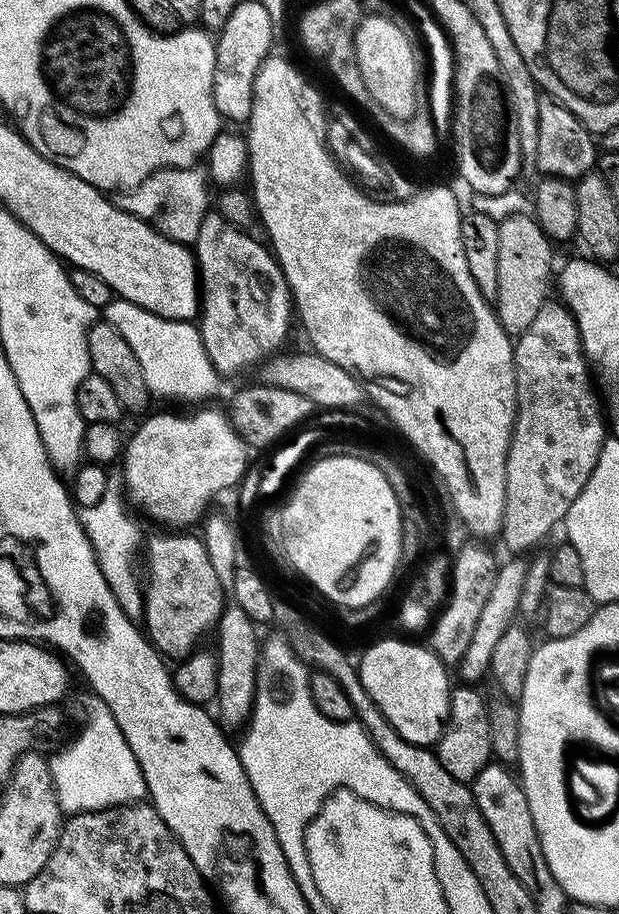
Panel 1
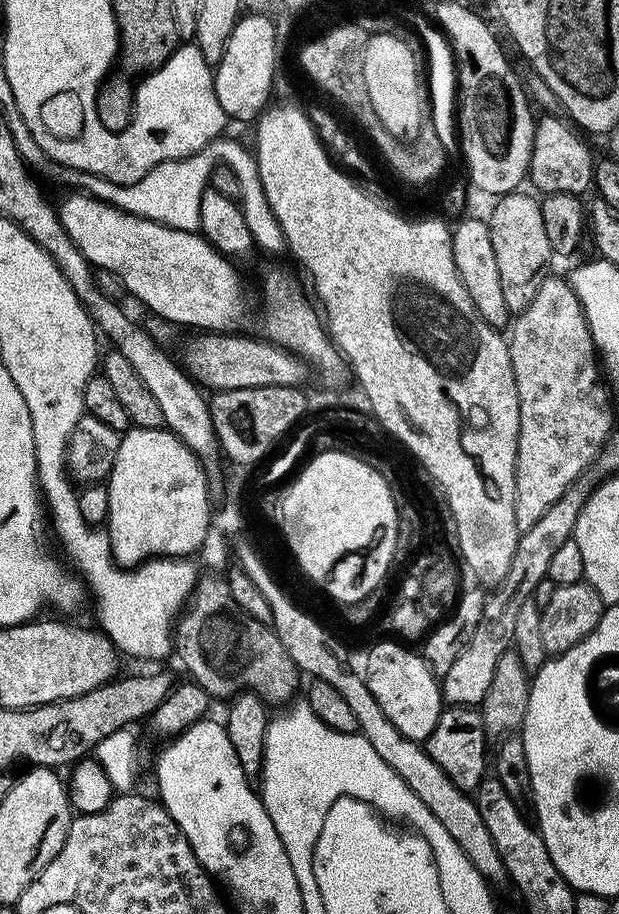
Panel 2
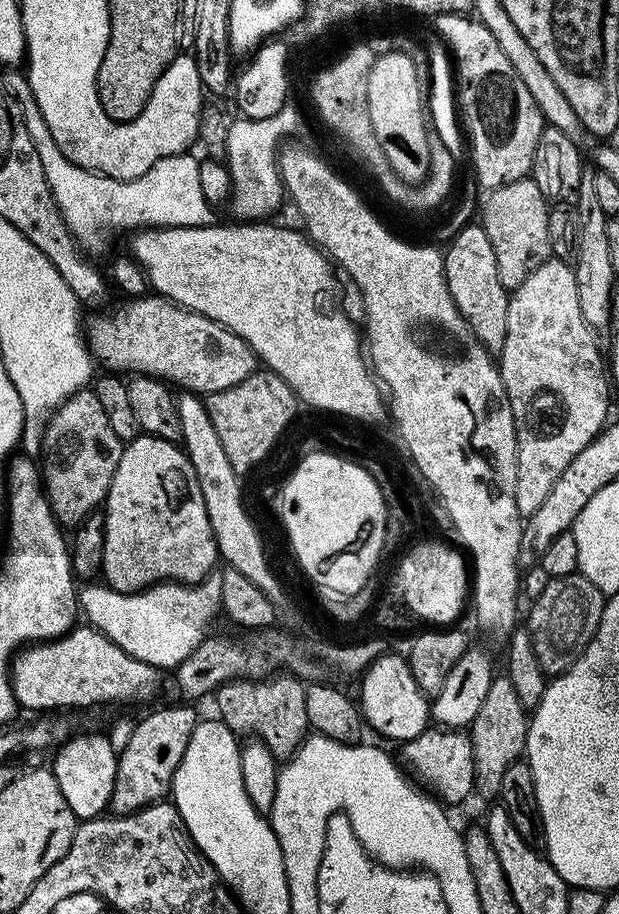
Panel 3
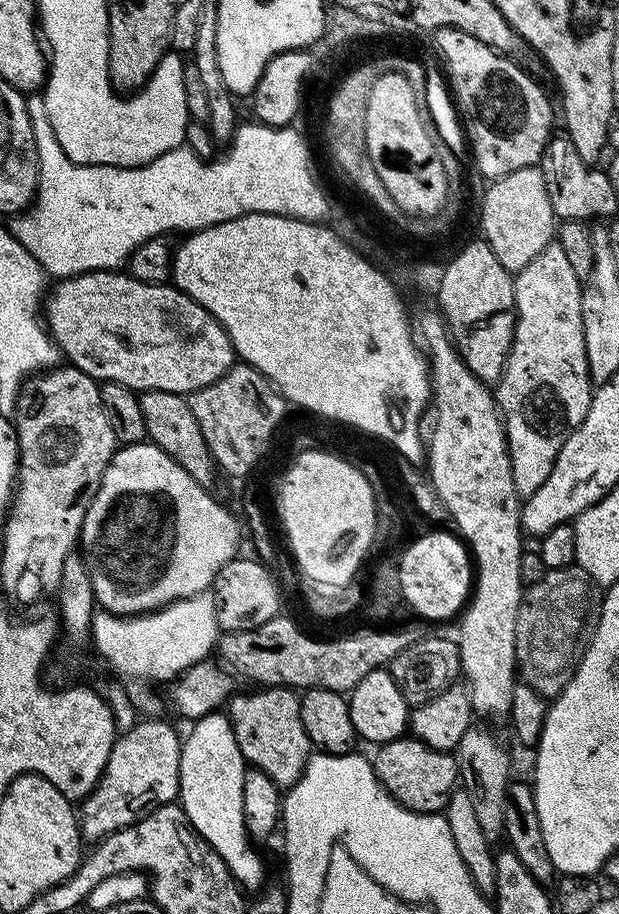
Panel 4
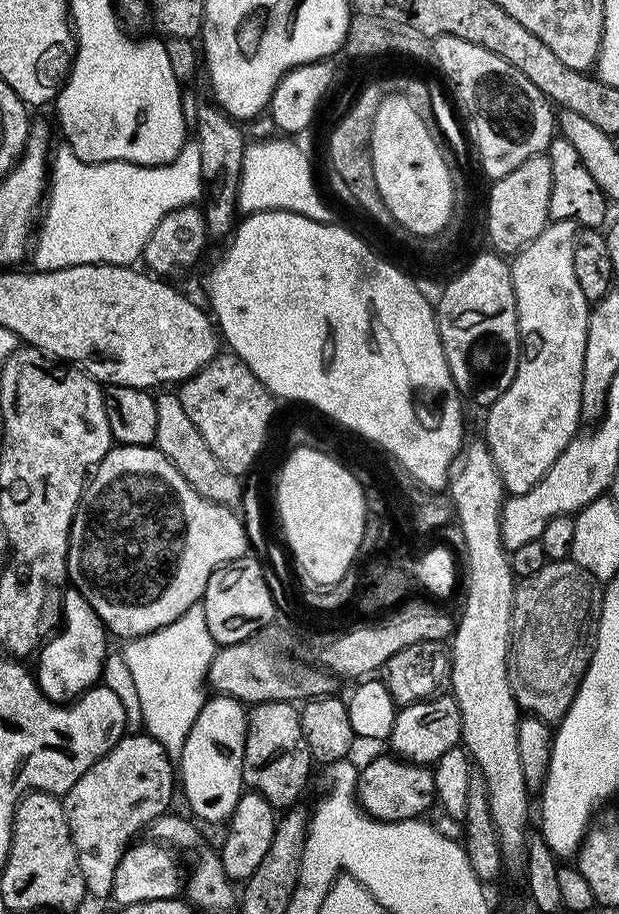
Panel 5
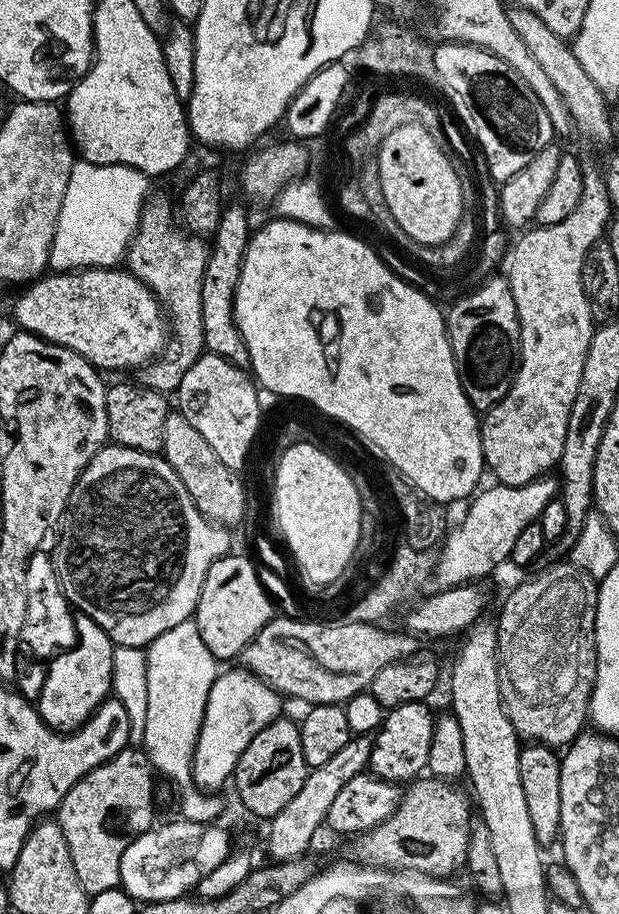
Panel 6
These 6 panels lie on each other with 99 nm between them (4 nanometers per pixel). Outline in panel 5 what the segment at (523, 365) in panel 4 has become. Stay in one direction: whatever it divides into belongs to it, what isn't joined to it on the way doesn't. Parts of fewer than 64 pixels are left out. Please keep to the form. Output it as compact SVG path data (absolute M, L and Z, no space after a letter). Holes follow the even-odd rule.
M552 220L522 251L515 253L511 261L514 298L520 327L520 361L514 374L514 382L493 404L487 405L488 417L484 420L483 443L488 445L494 458L494 466L504 483L508 496L526 494L554 466L558 454L566 450L570 441L578 435L582 421L582 358L586 358L586 326L590 302L578 287L574 274L574 242L578 226L572 220Z

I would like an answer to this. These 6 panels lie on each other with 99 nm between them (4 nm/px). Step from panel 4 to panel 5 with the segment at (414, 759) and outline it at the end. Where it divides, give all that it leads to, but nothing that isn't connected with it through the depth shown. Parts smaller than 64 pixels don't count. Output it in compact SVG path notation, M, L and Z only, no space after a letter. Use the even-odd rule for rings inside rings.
M395 754L376 756L356 773L356 802L367 816L382 822L415 820L436 804L434 774L427 764L412 764Z

